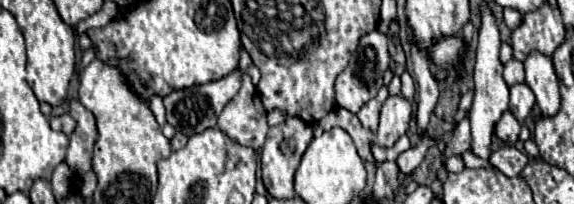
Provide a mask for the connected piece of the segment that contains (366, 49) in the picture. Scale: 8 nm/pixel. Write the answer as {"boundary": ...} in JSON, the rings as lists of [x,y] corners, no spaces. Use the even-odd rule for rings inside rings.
{"boundary":[[[377,28],[369,34],[365,34],[359,40],[357,50],[351,54],[349,66],[337,76],[335,80],[335,94],[337,104],[349,112],[359,112],[363,104],[367,104],[371,98],[377,96],[379,88],[383,86],[383,72],[389,68],[389,52],[387,52],[387,36],[381,34]]]}

